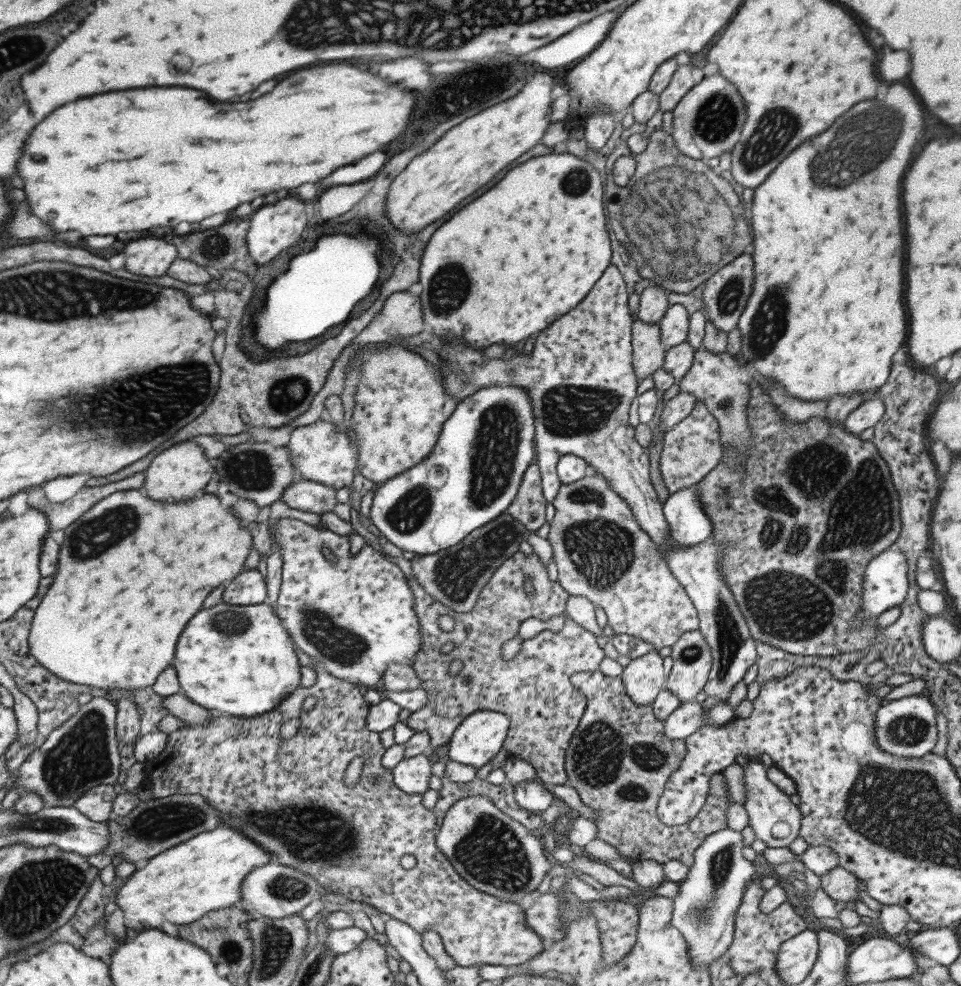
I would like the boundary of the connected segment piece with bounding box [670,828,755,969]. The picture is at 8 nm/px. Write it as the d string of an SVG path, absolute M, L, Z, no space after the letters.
M725 828L710 833L694 850L694 861L686 877L678 883L678 892L672 898L670 924L685 939L690 961L696 969L707 969L712 960L719 959L733 938L733 923L737 906L743 900L745 882L755 869L751 860L741 854L744 847L741 832Z

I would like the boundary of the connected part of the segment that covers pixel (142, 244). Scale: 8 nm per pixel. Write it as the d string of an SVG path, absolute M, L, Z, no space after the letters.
M143 238L129 242L123 248L123 268L131 274L149 276L149 280L165 275L169 265L177 259L176 248L170 242L157 238Z

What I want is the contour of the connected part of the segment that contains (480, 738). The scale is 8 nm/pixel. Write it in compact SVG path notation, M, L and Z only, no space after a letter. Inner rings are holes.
M480 710L468 714L448 740L449 761L480 769L496 756L507 729L508 718L500 712Z

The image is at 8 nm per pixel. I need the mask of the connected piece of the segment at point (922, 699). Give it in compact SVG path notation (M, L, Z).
M917 694L887 702L874 714L874 741L881 751L893 756L921 757L929 754L935 746L935 709L927 696Z

